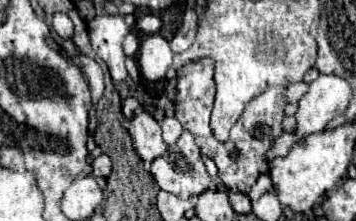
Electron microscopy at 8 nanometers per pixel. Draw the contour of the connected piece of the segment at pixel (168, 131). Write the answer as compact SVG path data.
M166 117L162 121L162 139L164 139L164 143L170 147L180 139L180 135L182 135L180 121L176 117Z

